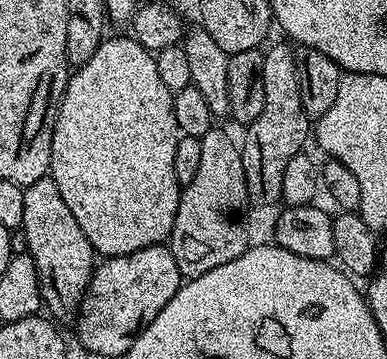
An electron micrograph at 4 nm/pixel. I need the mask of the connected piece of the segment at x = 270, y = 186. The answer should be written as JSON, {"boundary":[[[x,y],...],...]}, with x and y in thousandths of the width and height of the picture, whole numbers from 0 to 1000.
{"boundary":[[[734,120],[682,142],[677,259],[687,259],[687,281],[677,292],[677,315],[667,315],[656,340],[638,345],[630,398],[625,387],[620,435],[636,471],[641,563],[659,574],[664,565],[672,577],[726,563],[729,482],[739,482],[739,457],[749,437],[778,429],[783,409],[775,407],[801,387],[801,334],[780,304],[780,259],[770,248],[765,159],[757,134]]]}

